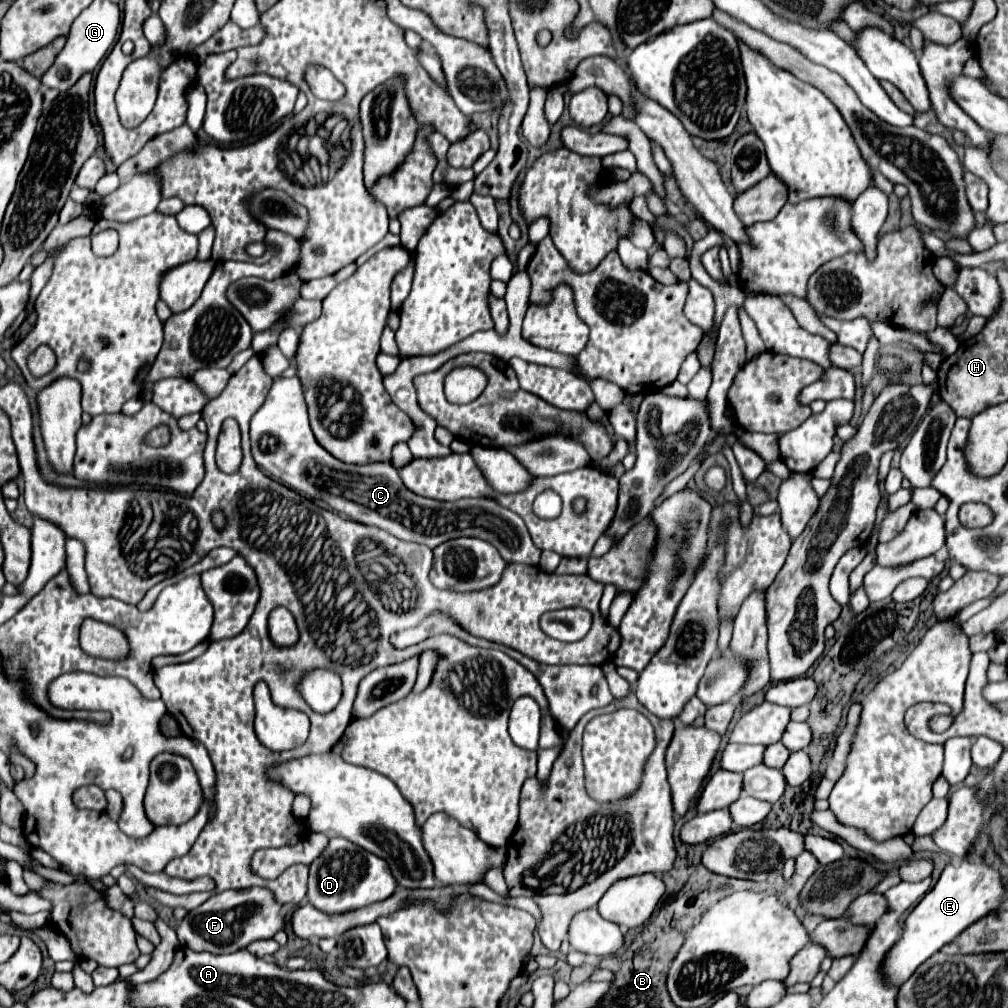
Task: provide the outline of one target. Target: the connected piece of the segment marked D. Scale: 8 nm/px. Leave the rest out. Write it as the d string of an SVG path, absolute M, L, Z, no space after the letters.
M331 838L325 852L309 866L307 898L325 914L341 914L389 898L395 886L397 882L385 860L379 860L375 854L357 848L357 844L349 844L345 838Z

